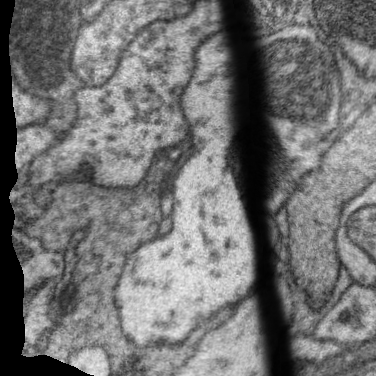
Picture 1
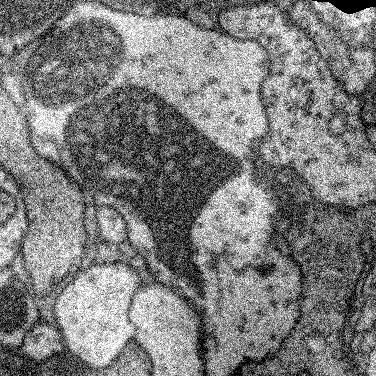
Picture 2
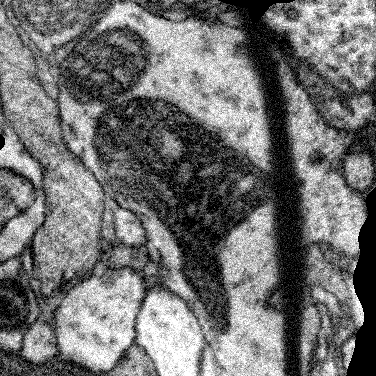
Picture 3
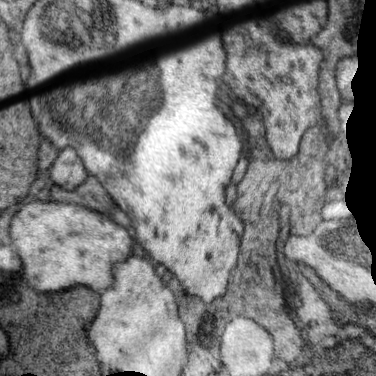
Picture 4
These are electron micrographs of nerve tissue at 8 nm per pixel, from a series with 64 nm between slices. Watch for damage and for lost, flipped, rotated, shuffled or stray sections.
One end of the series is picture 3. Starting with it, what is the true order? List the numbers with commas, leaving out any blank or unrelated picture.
3, 2, 1, 4

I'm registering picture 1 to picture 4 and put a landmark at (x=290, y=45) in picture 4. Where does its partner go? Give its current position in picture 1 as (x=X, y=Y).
(x=112, y=91)

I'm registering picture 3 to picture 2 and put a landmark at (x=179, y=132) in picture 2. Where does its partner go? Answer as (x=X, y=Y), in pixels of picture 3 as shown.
(x=213, y=148)

